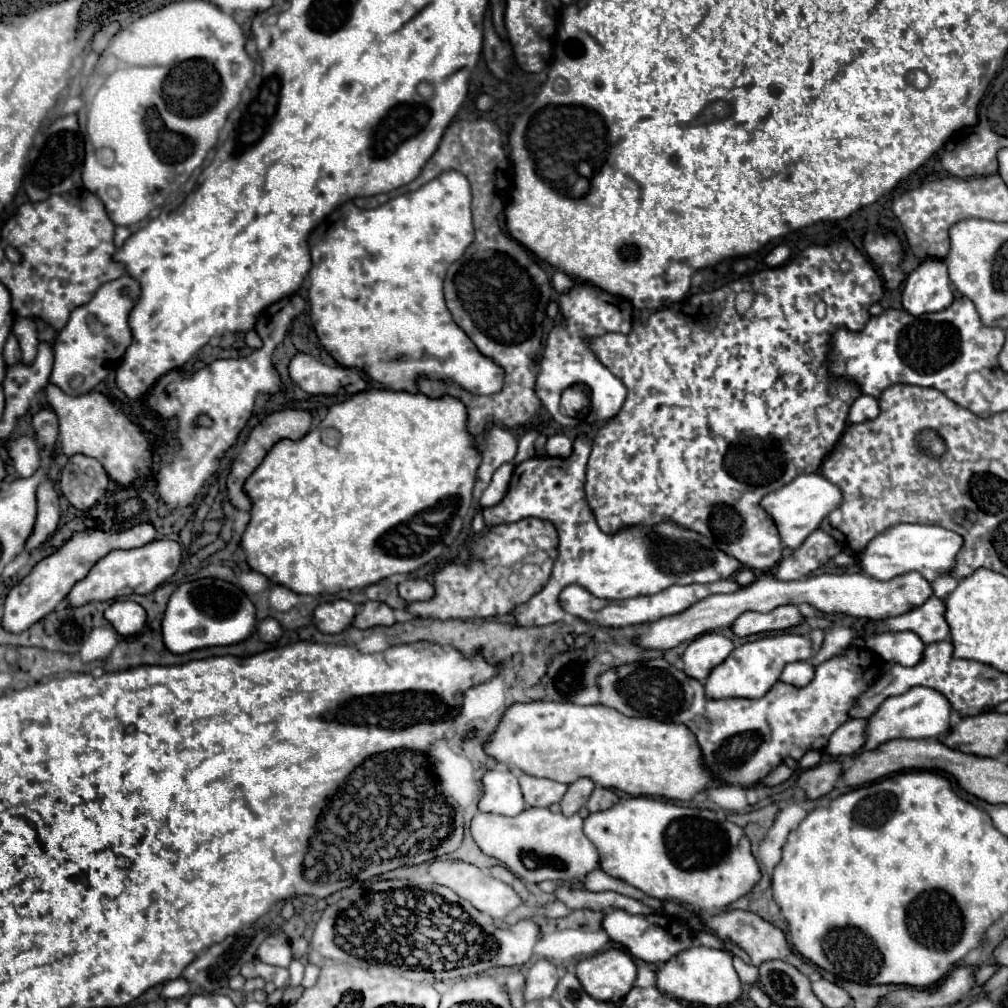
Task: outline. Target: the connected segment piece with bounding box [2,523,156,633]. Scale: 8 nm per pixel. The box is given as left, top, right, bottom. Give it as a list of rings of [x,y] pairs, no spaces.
[[[142,523],[142,525],[134,525],[130,529],[122,529],[118,533],[106,533],[100,529],[94,531],[82,531],[72,535],[72,539],[68,539],[68,543],[64,543],[64,547],[60,551],[56,551],[54,555],[42,559],[30,575],[26,575],[18,585],[14,585],[4,601],[4,615],[2,615],[2,627],[8,633],[22,633],[26,631],[30,625],[34,625],[36,621],[40,621],[42,617],[46,617],[50,611],[54,611],[54,607],[70,593],[70,589],[74,587],[76,581],[84,579],[88,569],[102,559],[108,551],[112,549],[132,549],[132,547],[142,547],[148,545],[150,541],[156,539],[156,529],[150,523]]]

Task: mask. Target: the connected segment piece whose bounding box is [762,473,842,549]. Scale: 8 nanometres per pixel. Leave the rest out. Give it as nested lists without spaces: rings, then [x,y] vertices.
[[[808,473],[808,475],[798,475],[792,483],[784,485],[778,491],[768,493],[762,499],[762,507],[774,517],[778,533],[782,537],[784,547],[788,549],[798,549],[804,539],[816,531],[822,523],[822,519],[834,511],[838,505],[842,503],[842,491],[838,489],[838,485],[830,483],[824,475],[820,473]]]

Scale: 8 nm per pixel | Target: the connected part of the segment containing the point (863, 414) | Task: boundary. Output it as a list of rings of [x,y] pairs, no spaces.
[[[860,395],[854,405],[850,407],[850,415],[848,415],[848,421],[850,423],[864,423],[868,419],[874,419],[878,417],[878,399],[876,397],[870,397],[870,395]]]

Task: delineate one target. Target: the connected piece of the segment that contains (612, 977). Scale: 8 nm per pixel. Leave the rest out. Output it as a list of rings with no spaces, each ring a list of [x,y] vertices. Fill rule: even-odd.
[[[608,949],[582,959],[576,965],[576,977],[598,1001],[620,1001],[634,985],[636,965],[622,949]]]

